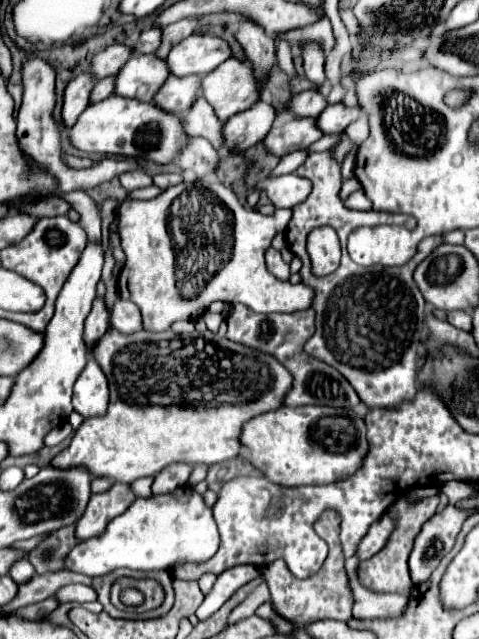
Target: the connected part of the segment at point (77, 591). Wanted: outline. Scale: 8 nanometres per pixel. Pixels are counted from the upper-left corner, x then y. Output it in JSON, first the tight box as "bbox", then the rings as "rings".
{"bbox":[55,585,97,603],"rings":[[[67,585],[63,589],[59,589],[59,593],[55,595],[59,599],[59,603],[67,603],[67,601],[77,601],[77,603],[85,603],[85,601],[95,601],[97,593],[93,587],[89,585]]]}

